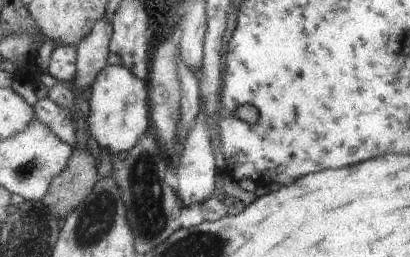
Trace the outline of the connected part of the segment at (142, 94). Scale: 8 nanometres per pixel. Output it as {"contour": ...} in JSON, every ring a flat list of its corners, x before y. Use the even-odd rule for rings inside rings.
{"contour":[[112,60,96,77,91,86,89,114,90,135,109,155,128,152,148,130,149,96,146,84,140,81,124,65]]}

